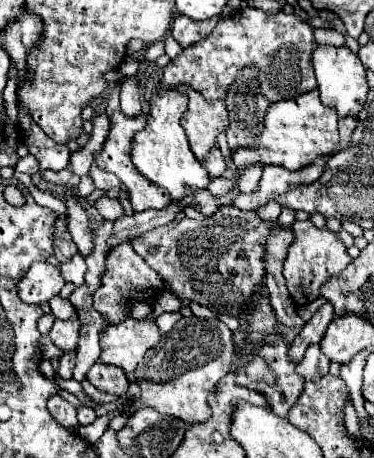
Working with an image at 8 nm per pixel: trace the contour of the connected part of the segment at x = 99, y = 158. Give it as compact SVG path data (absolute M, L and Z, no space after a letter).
M118 89L112 91L112 95L108 97L108 103L106 103L106 113L108 117L112 117L112 127L110 127L110 135L108 135L108 141L104 143L104 147L94 155L94 163L102 169L102 171L108 171L108 173L114 173L130 191L132 195L132 209L136 213L140 211L146 211L146 209L158 209L154 199L158 195L158 187L148 187L148 181L146 177L142 177L134 165L130 165L130 157L128 157L128 151L130 151L130 141L134 137L134 133L138 129L142 129L146 125L146 115L140 113L138 117L126 117L120 109L120 103L118 103Z

